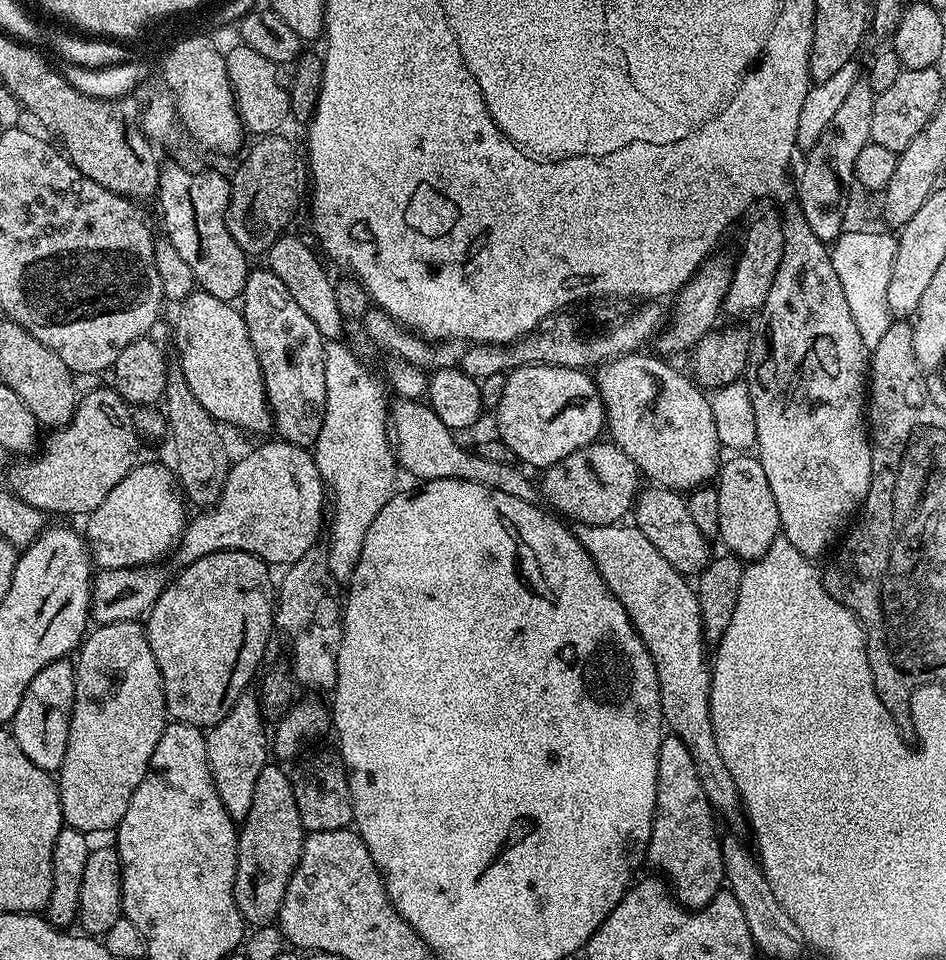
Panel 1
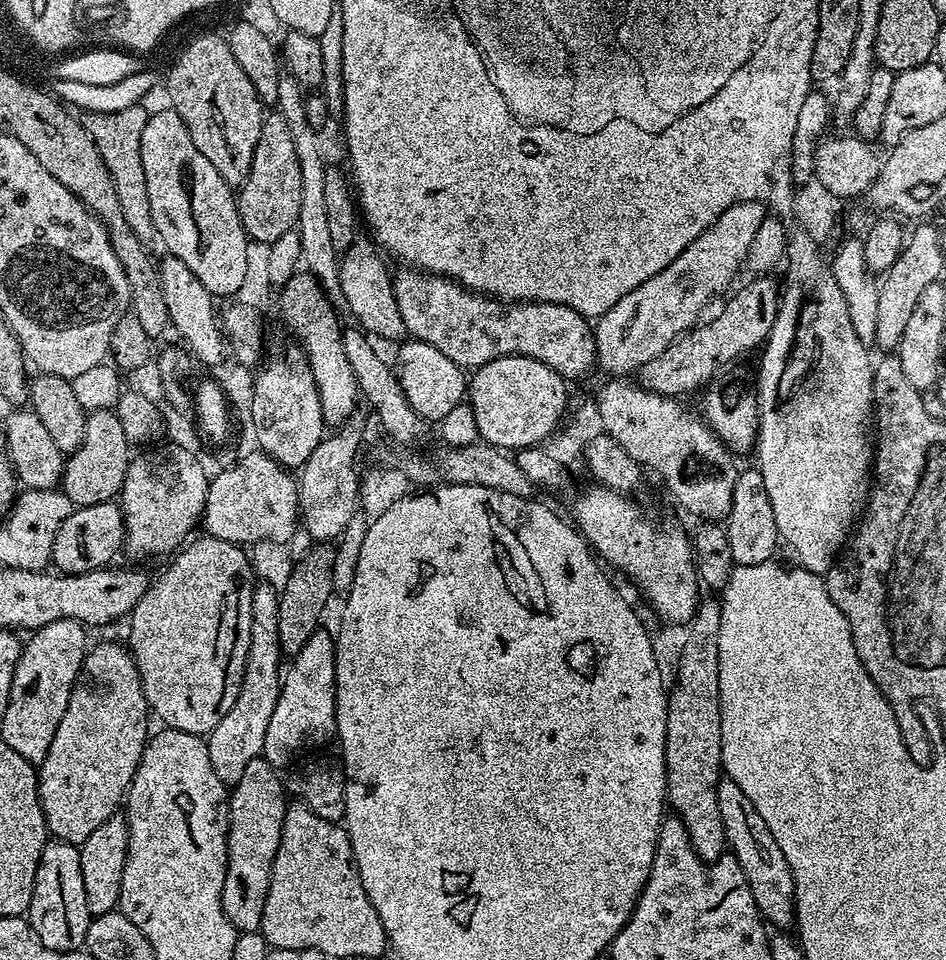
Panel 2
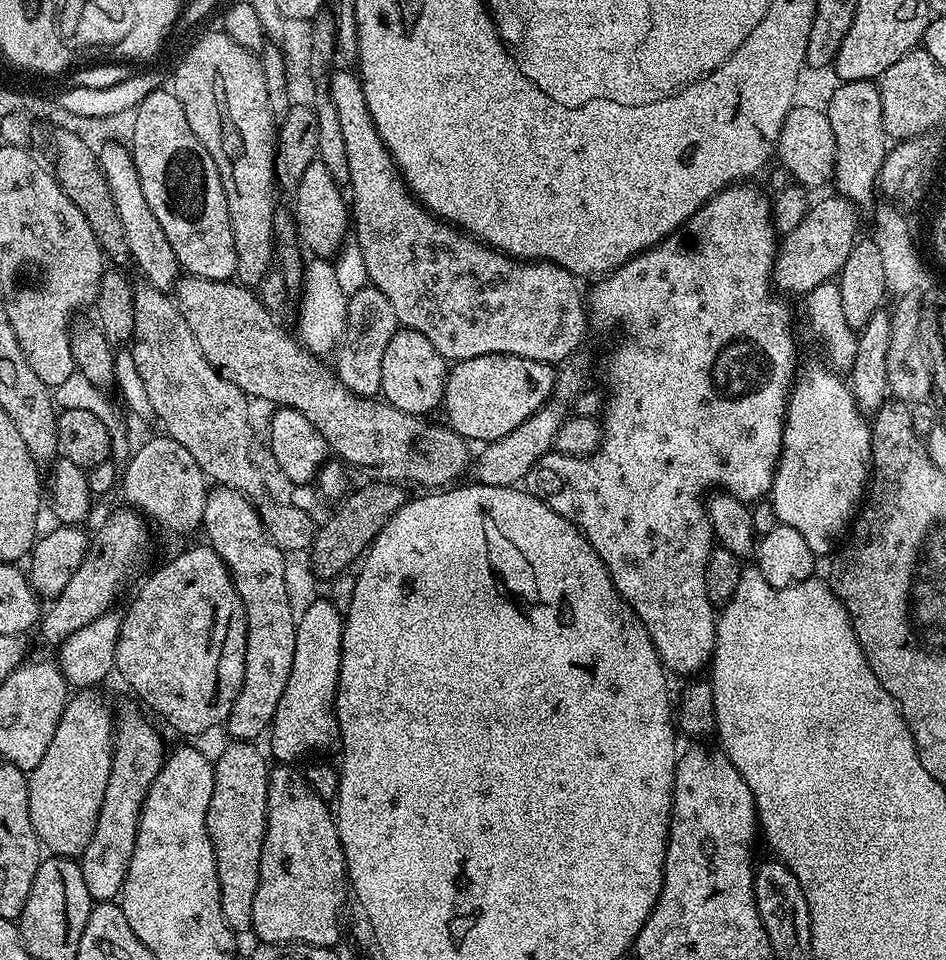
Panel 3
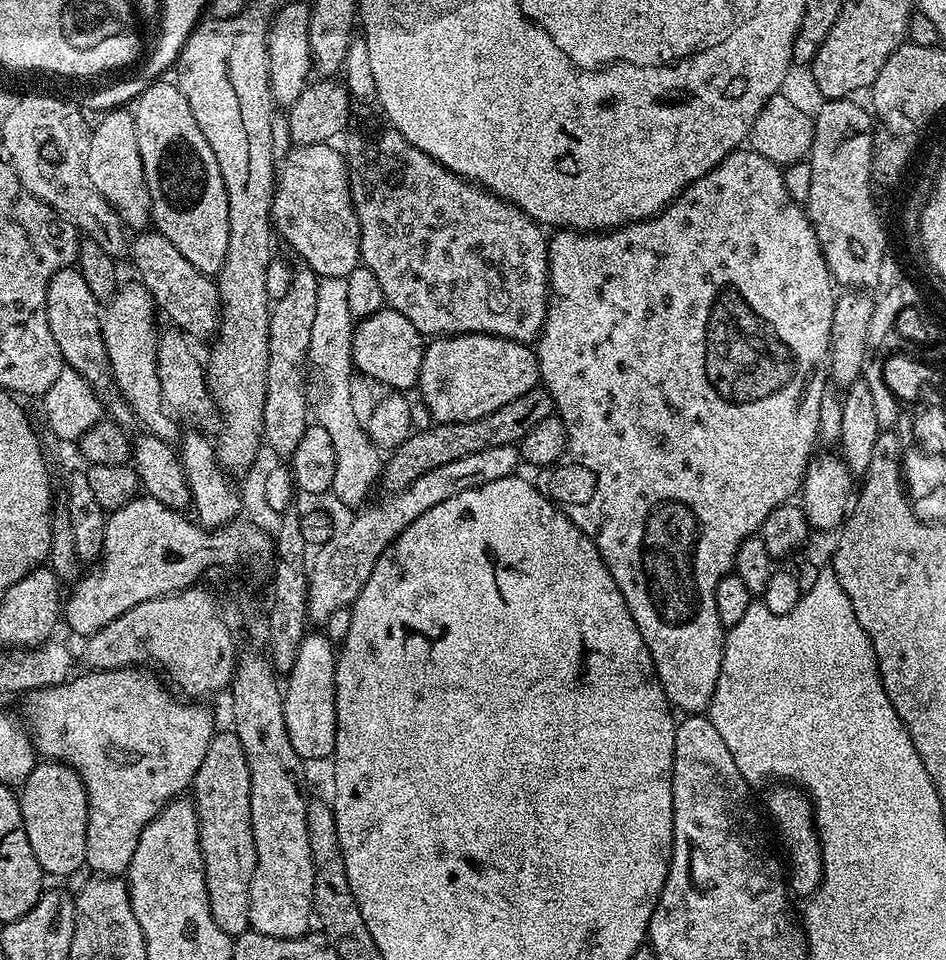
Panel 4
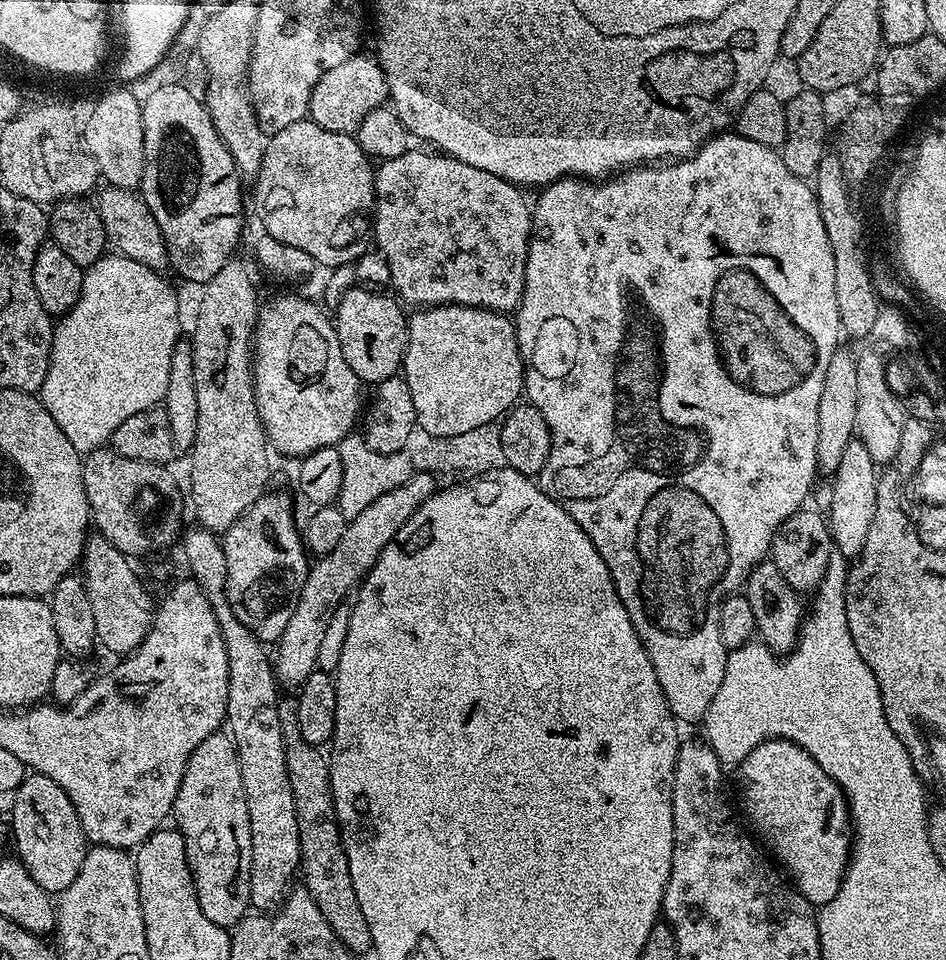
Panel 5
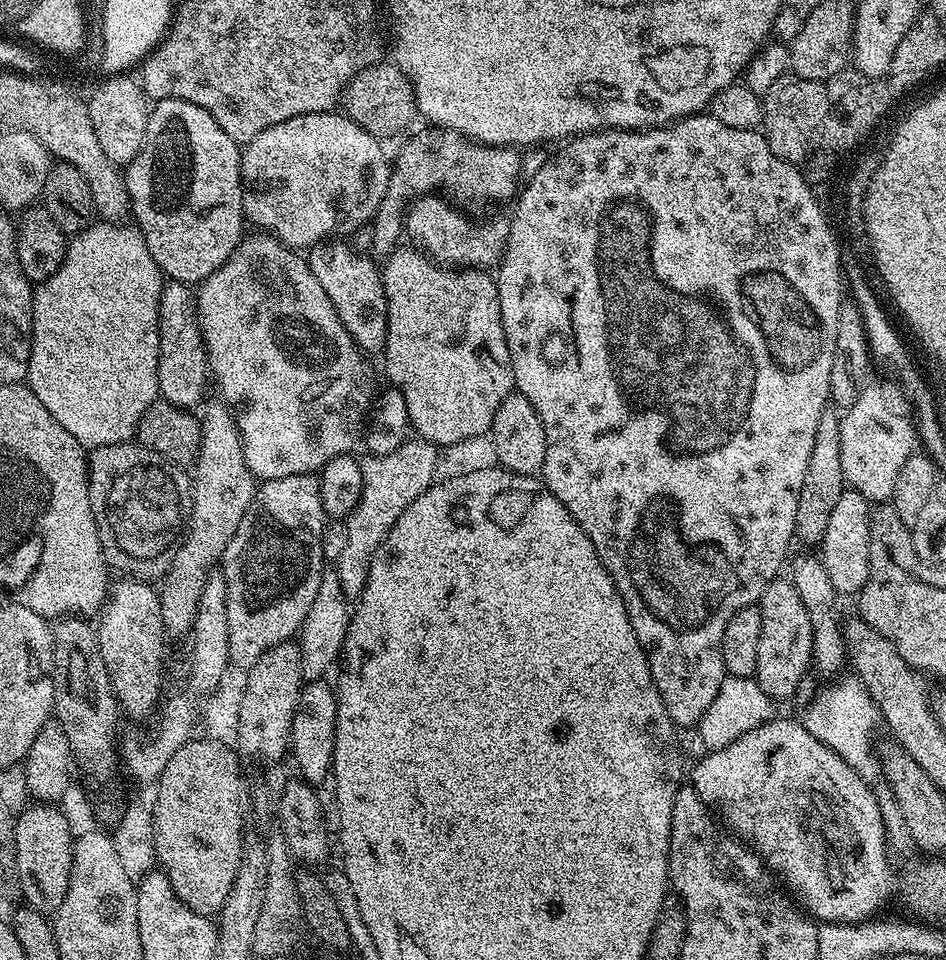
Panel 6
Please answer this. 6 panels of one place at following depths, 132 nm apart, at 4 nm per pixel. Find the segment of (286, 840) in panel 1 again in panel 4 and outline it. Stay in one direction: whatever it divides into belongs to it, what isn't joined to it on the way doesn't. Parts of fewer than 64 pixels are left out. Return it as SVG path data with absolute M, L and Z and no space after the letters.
M235 731L213 735L206 758L202 758L202 766L192 779L190 799L198 814L210 914L214 914L218 930L235 938L250 929L250 878L254 878L256 865L250 822L250 766L246 766L246 750L242 750Z

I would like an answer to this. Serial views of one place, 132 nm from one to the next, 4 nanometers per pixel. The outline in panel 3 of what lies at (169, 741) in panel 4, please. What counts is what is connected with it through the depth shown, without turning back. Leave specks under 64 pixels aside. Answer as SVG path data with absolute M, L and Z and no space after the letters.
M136 716L115 725L110 782L106 782L106 798L102 798L102 810L94 826L94 834L86 850L78 858L86 890L96 902L112 902L124 889L126 874L130 870L130 858L134 858L136 831L140 825L140 811L148 788L154 782L158 770L164 765L166 747L164 740L143 720Z

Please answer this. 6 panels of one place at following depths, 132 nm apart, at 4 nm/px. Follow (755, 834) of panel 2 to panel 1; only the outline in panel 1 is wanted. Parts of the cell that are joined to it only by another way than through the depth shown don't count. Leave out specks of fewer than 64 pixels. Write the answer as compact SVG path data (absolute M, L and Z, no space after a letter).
M623 523L602 526L581 524L575 529L575 533L578 542L590 554L598 574L602 574L606 586L610 586L614 598L622 602L622 610L626 610L634 630L642 638L654 662L654 670L658 674L660 705L667 731L679 738L686 746L686 750L690 750L690 758L694 758L694 768L698 770L698 782L702 782L702 790L706 790L706 798L712 803L713 809L721 817L724 815L734 827L743 829L746 817L740 803L740 791L738 786L734 786L730 770L726 770L726 762L722 762L722 754L718 754L718 742L712 729L710 714L712 673L709 653L708 656L704 653L706 641L696 589L678 570L674 570L674 566L670 566L670 562L666 562L666 558L662 558L662 554L658 554L658 549L652 545L650 538L646 538L646 534L639 532L635 526L624 527Z

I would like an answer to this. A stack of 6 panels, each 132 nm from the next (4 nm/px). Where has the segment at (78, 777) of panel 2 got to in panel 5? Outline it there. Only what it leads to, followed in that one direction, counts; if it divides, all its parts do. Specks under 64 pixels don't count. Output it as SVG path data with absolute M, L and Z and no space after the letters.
M35 774L25 775L11 800L10 840L16 843L15 855L42 890L49 894L65 892L70 882L78 878L86 851L82 822L78 822L74 802L70 802L66 790L62 790L58 782Z

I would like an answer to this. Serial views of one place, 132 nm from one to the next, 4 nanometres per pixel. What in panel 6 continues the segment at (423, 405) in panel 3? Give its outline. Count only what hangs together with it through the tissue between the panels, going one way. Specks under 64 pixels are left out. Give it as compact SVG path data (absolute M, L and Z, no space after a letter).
M340 238L313 244L307 249L306 259L314 278L318 278L322 290L326 290L326 298L330 298L342 326L346 326L346 334L354 338L361 352L379 353L386 342L388 307L384 278L377 261L371 255L363 256L362 253L355 252L348 242Z

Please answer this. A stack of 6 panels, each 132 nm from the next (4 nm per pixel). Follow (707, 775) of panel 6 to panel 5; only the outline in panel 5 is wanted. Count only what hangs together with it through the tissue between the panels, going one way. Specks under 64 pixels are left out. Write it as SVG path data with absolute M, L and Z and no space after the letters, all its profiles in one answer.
M769 738L761 740L758 746L754 746L754 750L750 750L750 754L738 765L738 772L744 779L744 812L748 815L750 823L756 827L755 835L768 843L767 851L777 856L790 871L796 875L794 887L796 891L811 902L813 906L823 906L826 902L830 902L834 898L834 894L838 894L838 886L844 877L844 871L848 869L848 861L852 855L852 842L854 839L854 829L852 826L852 813L848 810L848 800L844 796L844 792L840 786L834 782L834 778L830 778L830 774L826 774L826 770L822 770L822 766L818 766L818 762L814 762L814 758L810 758L810 754L806 754L806 750L802 750L792 740L782 740L779 738Z

